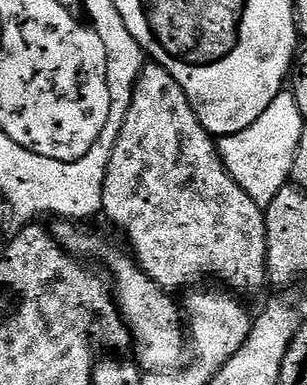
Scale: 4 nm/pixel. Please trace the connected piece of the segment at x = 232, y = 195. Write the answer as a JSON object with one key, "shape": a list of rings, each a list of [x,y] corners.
{"shape":[[[147,63],[139,73],[125,123],[105,171],[102,216],[108,217],[127,236],[139,268],[163,289],[187,291],[198,286],[195,284],[202,277],[216,277],[223,284],[220,286],[240,294],[268,284],[264,206],[255,202],[229,175],[219,157],[216,138],[197,119],[185,91],[181,91],[181,83],[165,67]]]}

